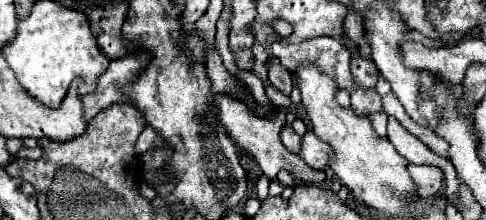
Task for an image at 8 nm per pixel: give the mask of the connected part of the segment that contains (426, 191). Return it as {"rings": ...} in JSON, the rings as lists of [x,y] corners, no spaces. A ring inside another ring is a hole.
{"rings":[[[409,164],[407,166],[411,178],[415,180],[415,184],[419,184],[419,194],[423,198],[431,198],[435,192],[439,192],[439,188],[443,186],[443,172],[439,168],[433,166],[417,166],[417,164]]]}

